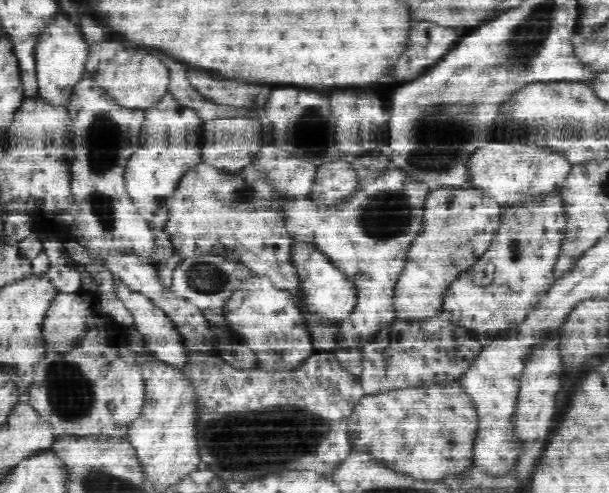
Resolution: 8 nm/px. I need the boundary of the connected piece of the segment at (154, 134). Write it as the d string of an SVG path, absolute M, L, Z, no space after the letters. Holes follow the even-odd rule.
M165 94L158 104L147 109L145 123L140 126L142 146L131 154L130 162L126 163L125 182L130 198L140 208L139 214L144 216L152 227L158 227L159 230L164 228L164 222L167 222L167 197L178 186L178 180L182 178L182 174L186 174L186 170L202 162L200 160L202 142L200 138L190 138L199 134L202 124L203 121L198 118L198 113L180 104L171 94ZM148 214L152 214L152 218L148 218Z

